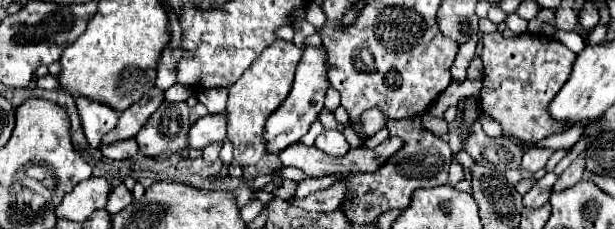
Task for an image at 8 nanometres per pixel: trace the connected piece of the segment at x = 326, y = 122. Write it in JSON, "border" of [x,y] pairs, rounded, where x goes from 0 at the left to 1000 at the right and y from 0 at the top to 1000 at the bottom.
{"border":[[[525,476],[525,485],[522,485],[519,528],[525,537],[525,555],[528,555],[528,563],[551,563],[551,572],[558,572],[558,563],[561,563],[561,555],[545,520],[545,502],[541,502],[535,476]]]}

